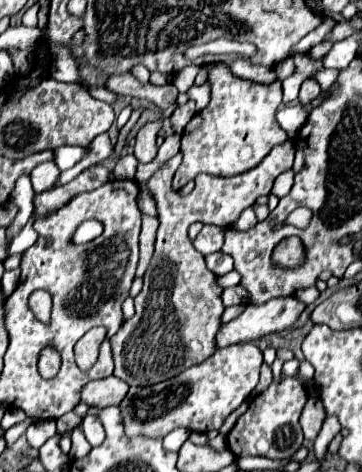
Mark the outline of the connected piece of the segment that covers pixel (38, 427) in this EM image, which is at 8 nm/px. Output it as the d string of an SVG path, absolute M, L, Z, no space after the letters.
M49 420L49 422L33 422L25 436L27 436L27 442L31 444L31 448L41 448L51 436L55 436L57 433L55 420Z

